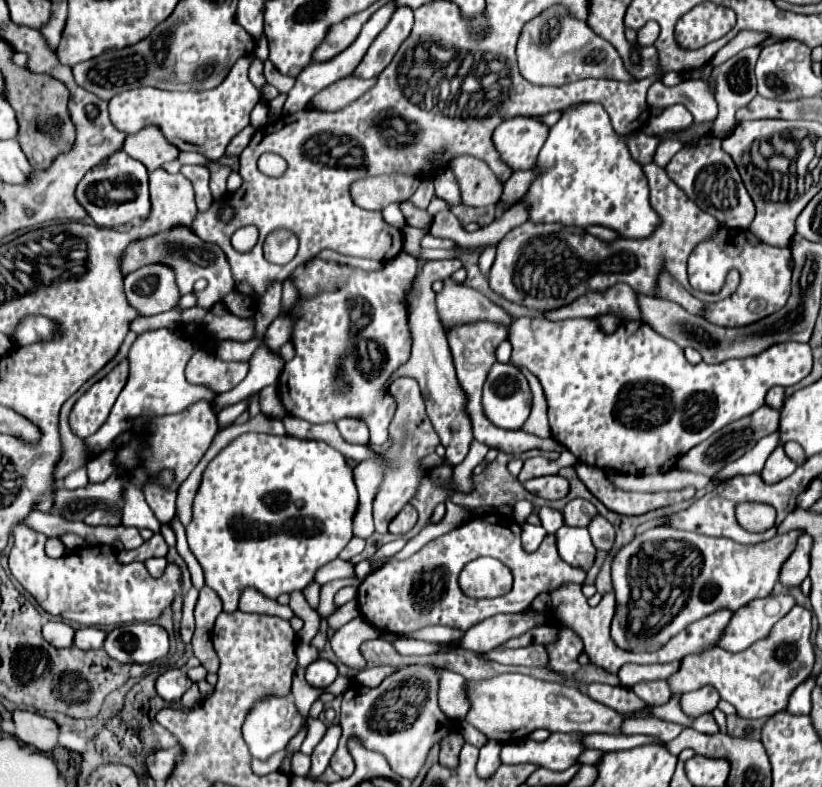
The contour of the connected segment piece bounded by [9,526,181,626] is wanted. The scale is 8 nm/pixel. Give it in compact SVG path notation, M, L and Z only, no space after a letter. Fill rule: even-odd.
M17 526L13 530L13 548L9 554L9 570L17 578L17 582L35 598L35 602L53 616L61 616L79 626L109 626L109 624L127 624L127 622L155 622L165 608L171 606L173 598L181 588L179 568L169 564L161 578L153 578L143 562L133 564L117 564L113 558L111 546L87 546L65 554L63 558L49 558L43 550L45 536L33 532L27 526Z

